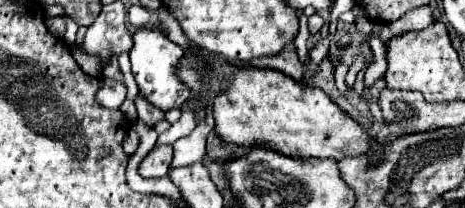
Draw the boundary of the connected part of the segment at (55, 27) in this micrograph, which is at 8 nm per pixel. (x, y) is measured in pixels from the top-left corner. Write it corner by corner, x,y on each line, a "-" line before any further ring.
57,16
54,18
46,18
46,24
49,24
49,31
51,34
58,38
63,38
66,30
65,22
61,16

